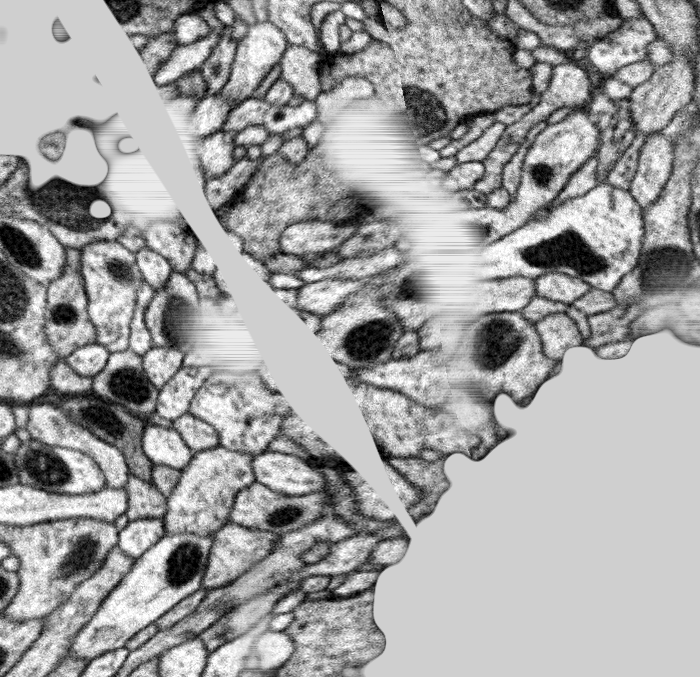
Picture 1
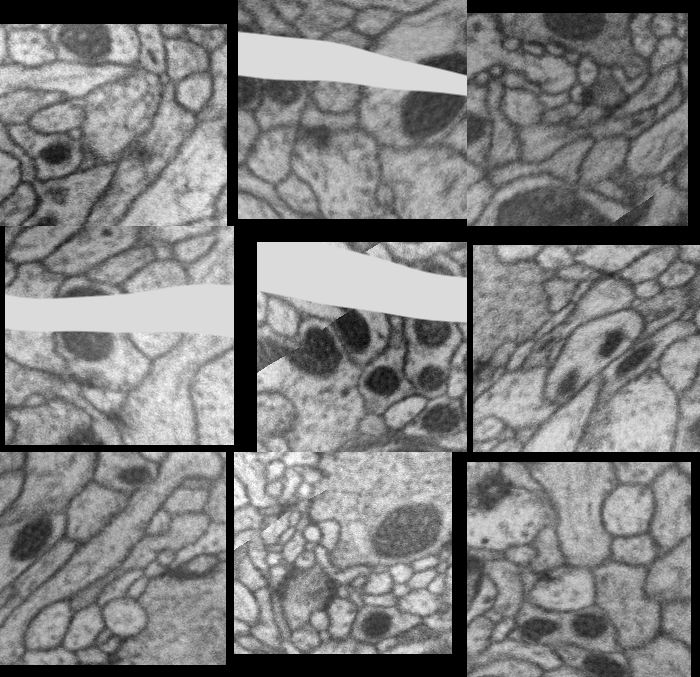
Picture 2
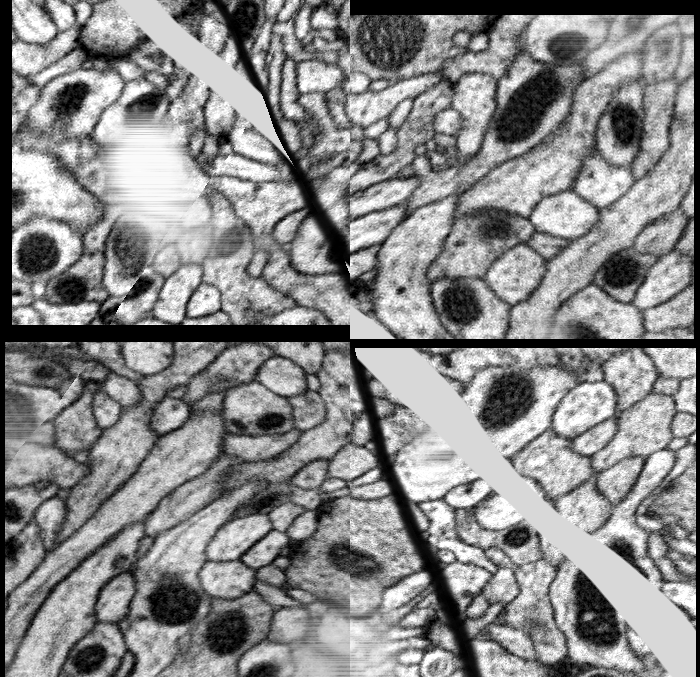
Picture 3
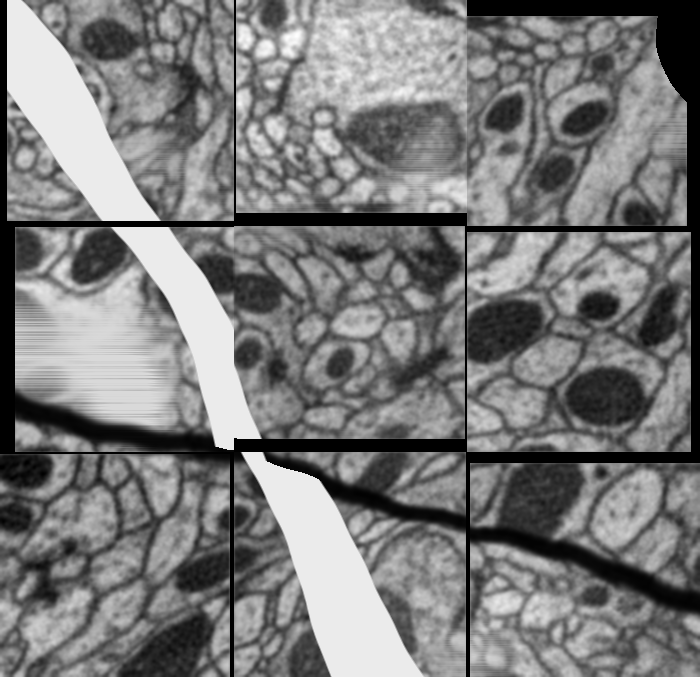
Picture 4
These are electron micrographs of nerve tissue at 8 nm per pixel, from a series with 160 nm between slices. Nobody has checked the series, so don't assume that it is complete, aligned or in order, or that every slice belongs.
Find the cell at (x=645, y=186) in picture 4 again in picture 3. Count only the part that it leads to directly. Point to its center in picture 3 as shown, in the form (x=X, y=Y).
(x=659, y=99)

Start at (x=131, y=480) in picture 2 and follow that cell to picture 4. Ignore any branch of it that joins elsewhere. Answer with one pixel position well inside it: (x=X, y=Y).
(x=224, y=513)

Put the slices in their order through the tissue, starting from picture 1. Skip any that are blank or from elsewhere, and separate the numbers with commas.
1, 2, 3, 4

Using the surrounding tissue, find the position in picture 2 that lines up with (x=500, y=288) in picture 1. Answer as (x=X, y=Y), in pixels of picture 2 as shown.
(x=68, y=257)

